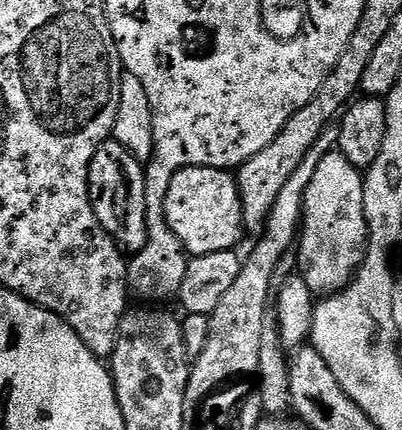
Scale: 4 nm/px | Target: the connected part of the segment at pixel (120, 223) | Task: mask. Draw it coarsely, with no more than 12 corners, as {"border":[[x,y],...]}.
{"border":[[114,138],[90,164],[95,215],[120,247],[148,239],[142,161]]}

